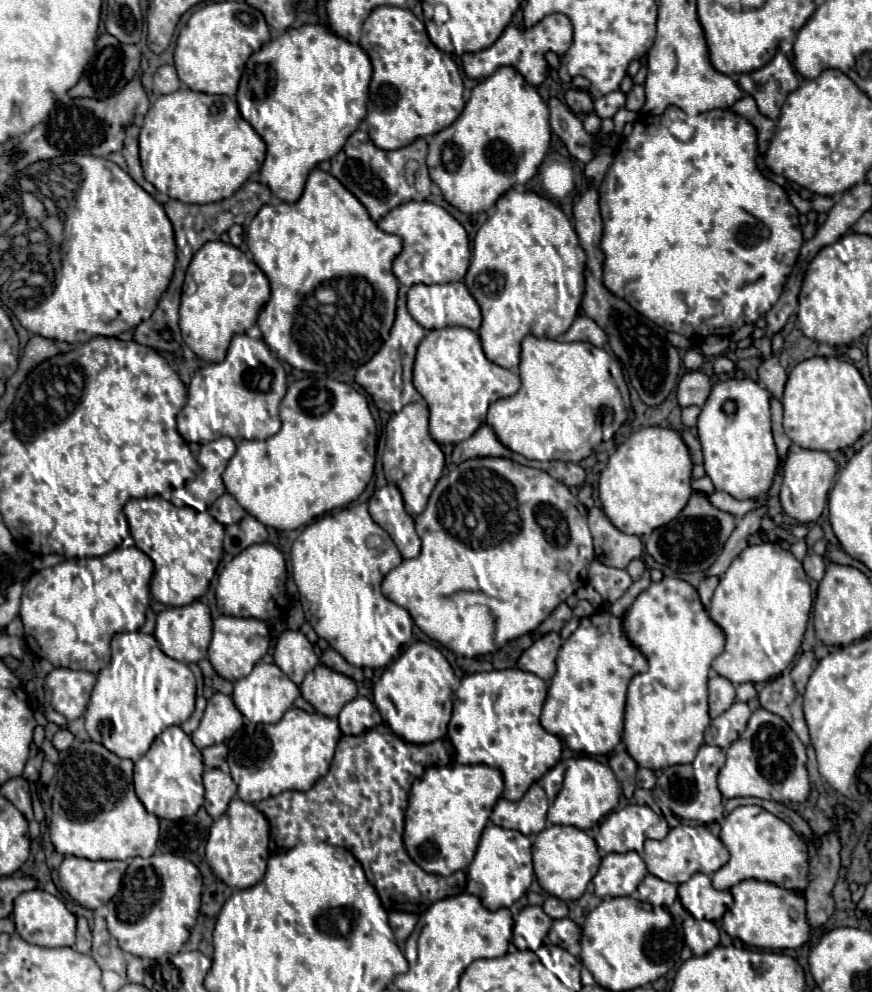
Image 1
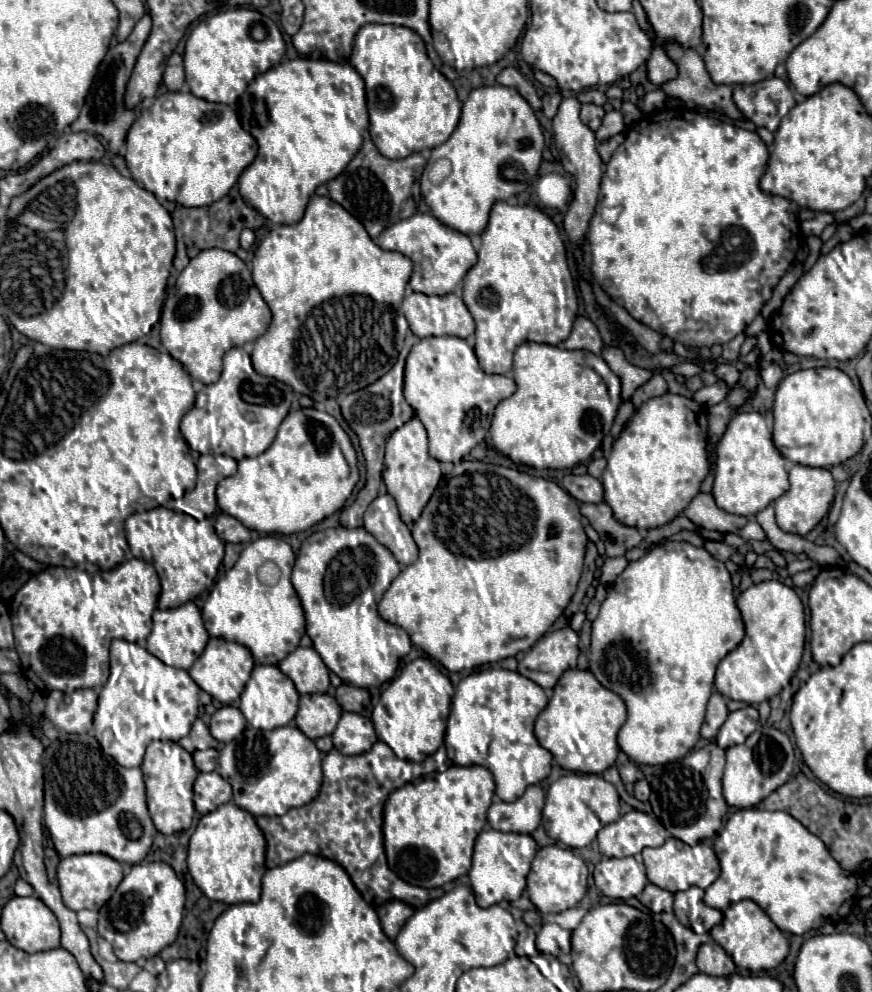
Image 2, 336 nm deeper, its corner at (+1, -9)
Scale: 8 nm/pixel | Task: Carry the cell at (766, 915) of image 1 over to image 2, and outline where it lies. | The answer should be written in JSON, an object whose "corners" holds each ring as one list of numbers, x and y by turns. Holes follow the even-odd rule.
{"corners":[[739,900,723,912,723,922,711,928,713,940,733,958,733,962,749,972,761,972,777,968,789,954,787,936,771,922,763,908,753,900]]}

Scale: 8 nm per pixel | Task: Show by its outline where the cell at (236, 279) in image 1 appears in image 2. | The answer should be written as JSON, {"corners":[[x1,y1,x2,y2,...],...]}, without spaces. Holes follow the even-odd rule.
{"corners":[[209,248,187,264,175,289,169,292,161,315,161,344,185,366,191,378,211,384,221,376,223,354,233,346,259,338,269,322,269,306,255,288,245,262,231,252]]}

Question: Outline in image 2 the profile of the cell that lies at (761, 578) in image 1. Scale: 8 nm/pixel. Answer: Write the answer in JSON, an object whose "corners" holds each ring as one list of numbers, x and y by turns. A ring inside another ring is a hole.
{"corners":[[779,580,751,584,737,596,737,608,743,616,745,638,719,662,715,688,725,698,759,704,779,694,801,662,805,644,805,610,795,590]]}

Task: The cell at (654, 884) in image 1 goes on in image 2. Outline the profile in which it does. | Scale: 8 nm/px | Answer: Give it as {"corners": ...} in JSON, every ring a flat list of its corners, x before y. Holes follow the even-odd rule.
{"corners":[[655,884,645,886,645,890,639,894,639,902,651,912,673,912,673,894]]}

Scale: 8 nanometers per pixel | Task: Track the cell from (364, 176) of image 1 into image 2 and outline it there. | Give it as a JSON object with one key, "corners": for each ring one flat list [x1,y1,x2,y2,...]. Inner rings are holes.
{"corners":[[365,132,365,140,357,156,347,164,341,176,327,182,329,196,349,214,353,214,367,228,371,238,377,238,387,226,417,212,417,206,421,202,419,178,423,168,425,158,421,154,411,154,403,160,389,160,381,156,369,134]]}

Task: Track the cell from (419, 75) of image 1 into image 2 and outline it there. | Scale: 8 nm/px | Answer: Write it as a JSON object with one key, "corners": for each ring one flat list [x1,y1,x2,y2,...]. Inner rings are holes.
{"corners":[[365,24,355,36,351,64,365,80,371,122,369,134,373,144,377,144,377,150,385,158,401,159,423,148,435,148,453,134,461,114,461,100,457,98,453,84,439,70,435,70,433,62,425,52,425,44,417,32,393,24]]}

